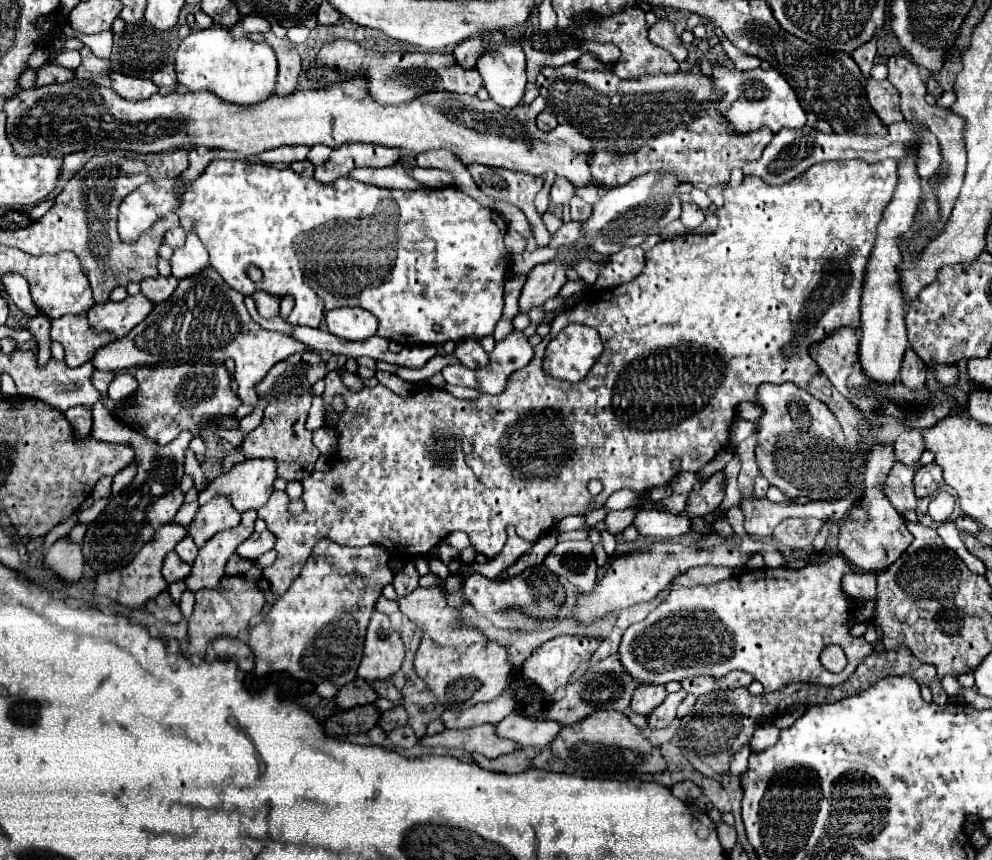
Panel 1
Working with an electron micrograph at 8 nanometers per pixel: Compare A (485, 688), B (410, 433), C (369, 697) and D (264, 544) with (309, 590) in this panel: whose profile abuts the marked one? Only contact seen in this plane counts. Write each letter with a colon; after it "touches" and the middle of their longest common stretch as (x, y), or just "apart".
A: touches (383, 587)
B: touches (337, 544)
C: touches (348, 682)
D: apart

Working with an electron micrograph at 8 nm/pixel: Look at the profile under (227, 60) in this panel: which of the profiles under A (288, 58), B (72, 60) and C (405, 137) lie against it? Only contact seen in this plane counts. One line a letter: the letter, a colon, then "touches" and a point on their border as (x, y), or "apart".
A: touches (276, 63)
B: apart
C: touches (224, 100)

